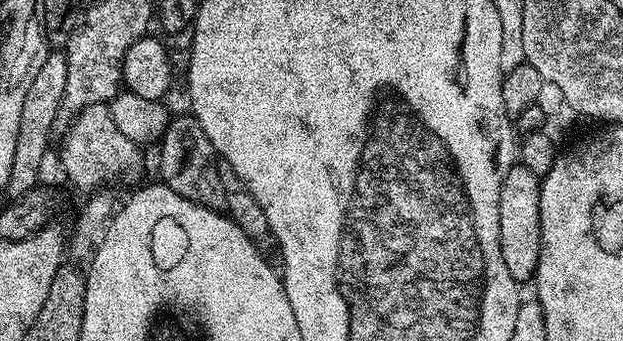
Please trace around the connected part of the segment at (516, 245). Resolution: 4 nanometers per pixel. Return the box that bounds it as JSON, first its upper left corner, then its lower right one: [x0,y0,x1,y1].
[497,164,541,284]

